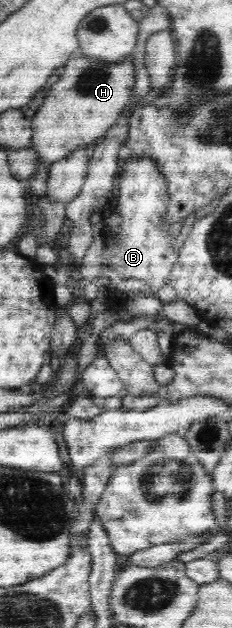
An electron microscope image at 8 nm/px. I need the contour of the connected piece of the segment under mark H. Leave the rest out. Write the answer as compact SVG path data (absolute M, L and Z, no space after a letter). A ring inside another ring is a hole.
M84 54L78 58L71 58L64 66L63 75L49 90L42 106L38 108L38 112L31 120L33 128L31 146L38 155L38 164L42 163L45 168L49 168L53 162L66 158L74 150L82 146L93 147L97 144L110 127L116 124L124 106L130 102L135 83L134 71L132 55L124 57L122 62L104 62Z

